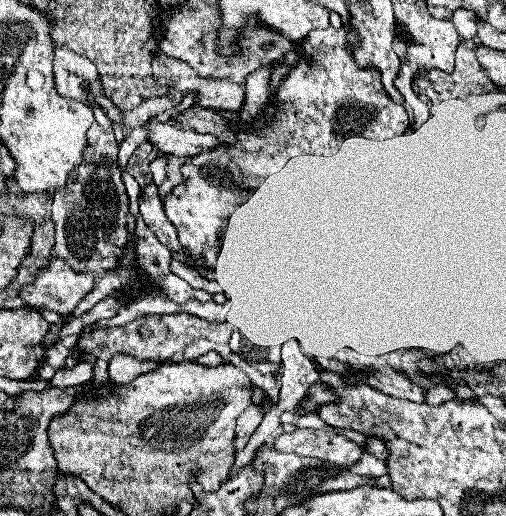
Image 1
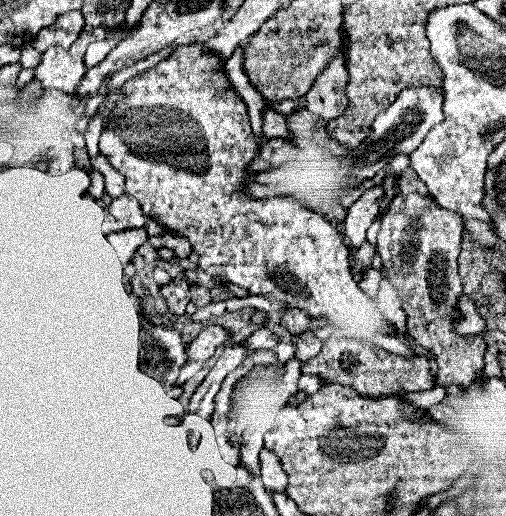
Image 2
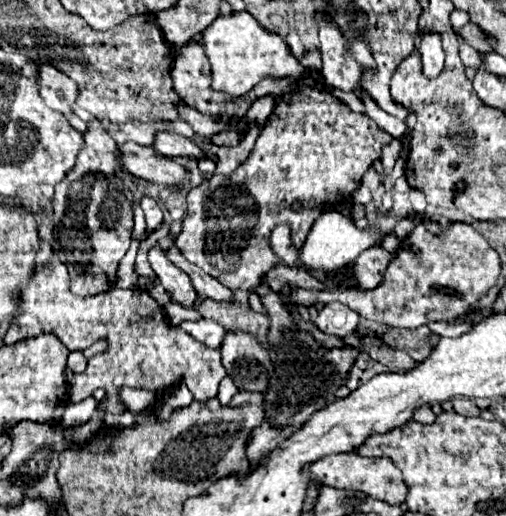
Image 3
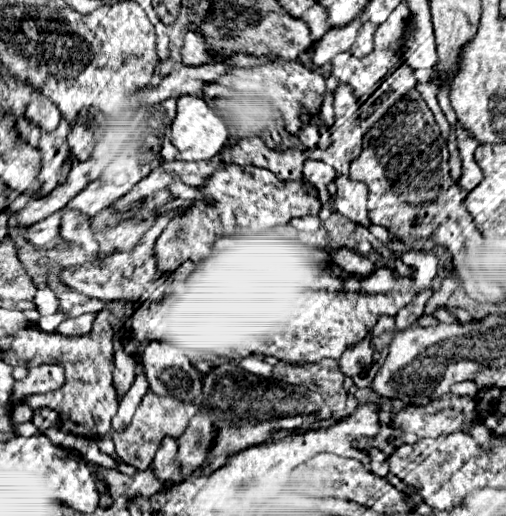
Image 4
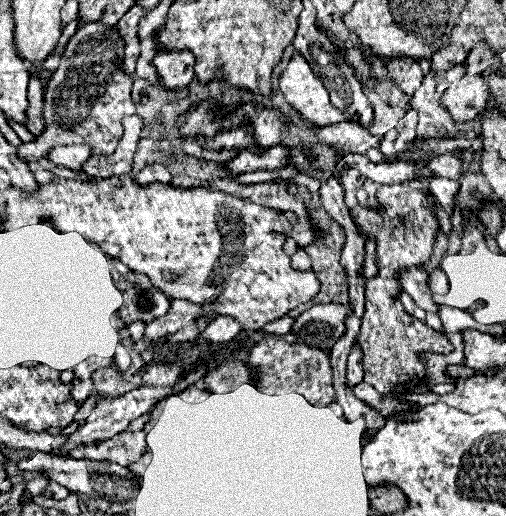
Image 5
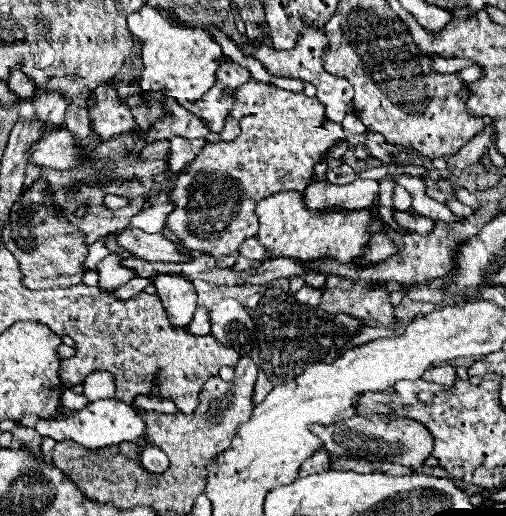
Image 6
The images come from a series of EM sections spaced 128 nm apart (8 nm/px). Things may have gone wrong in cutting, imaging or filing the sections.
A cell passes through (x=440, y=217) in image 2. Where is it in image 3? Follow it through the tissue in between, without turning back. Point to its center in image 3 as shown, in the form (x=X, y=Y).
(x=97, y=194)

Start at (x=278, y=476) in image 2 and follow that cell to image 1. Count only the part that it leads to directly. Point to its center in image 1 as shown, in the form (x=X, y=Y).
(x=251, y=419)

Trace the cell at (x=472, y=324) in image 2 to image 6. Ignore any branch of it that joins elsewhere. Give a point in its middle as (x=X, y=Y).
(x=131, y=339)

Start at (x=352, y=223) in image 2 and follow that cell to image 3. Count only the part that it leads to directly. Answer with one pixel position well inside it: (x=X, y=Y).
(x=179, y=284)

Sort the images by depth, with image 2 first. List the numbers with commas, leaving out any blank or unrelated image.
2, 1, 3, 6, 4, 5

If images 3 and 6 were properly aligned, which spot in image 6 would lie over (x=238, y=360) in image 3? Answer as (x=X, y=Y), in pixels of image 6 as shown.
(x=233, y=333)

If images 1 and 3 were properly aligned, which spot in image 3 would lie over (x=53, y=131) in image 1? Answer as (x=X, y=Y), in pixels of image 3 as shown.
(x=52, y=156)

